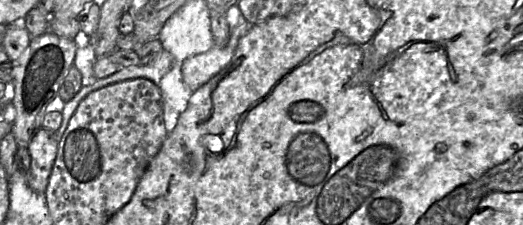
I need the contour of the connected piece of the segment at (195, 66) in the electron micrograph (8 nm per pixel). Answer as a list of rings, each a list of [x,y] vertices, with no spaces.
[[[241,17],[239,24],[232,29],[226,46],[213,46],[206,53],[191,56],[181,63],[183,81],[192,92],[207,83],[230,63],[239,40],[248,33],[251,25]]]

